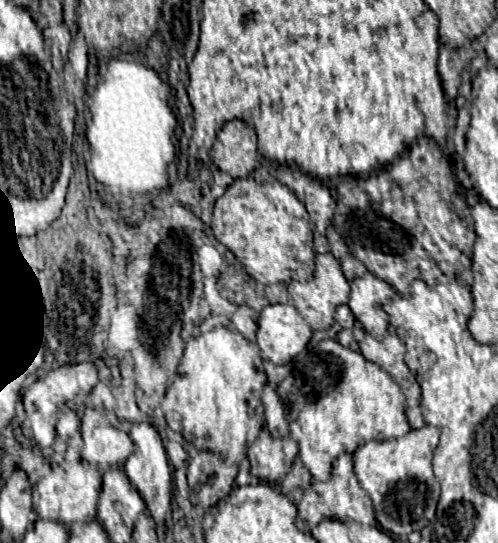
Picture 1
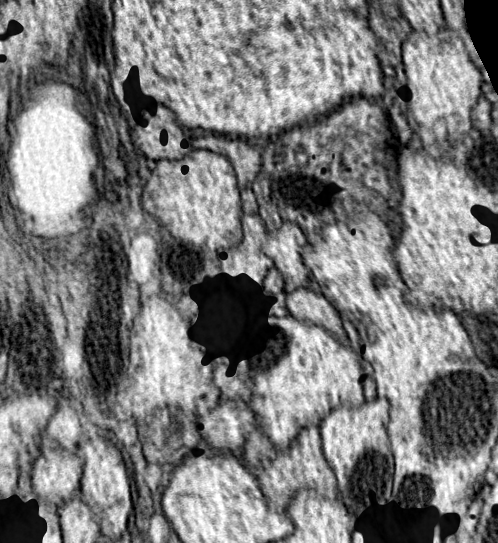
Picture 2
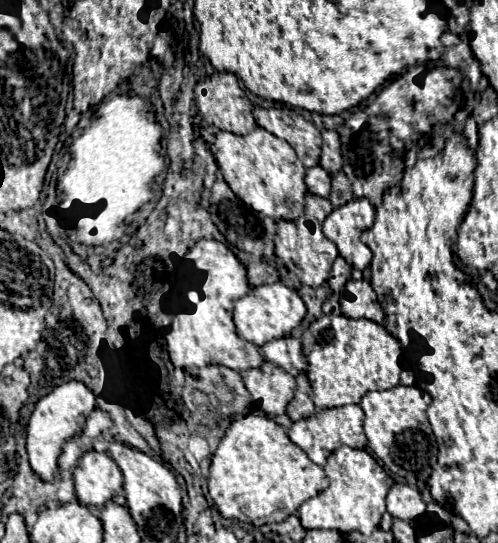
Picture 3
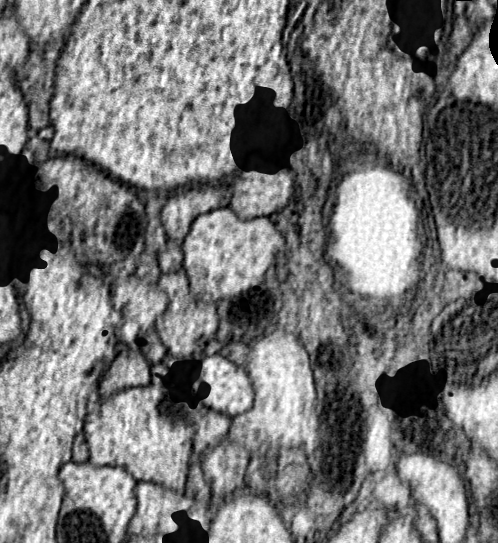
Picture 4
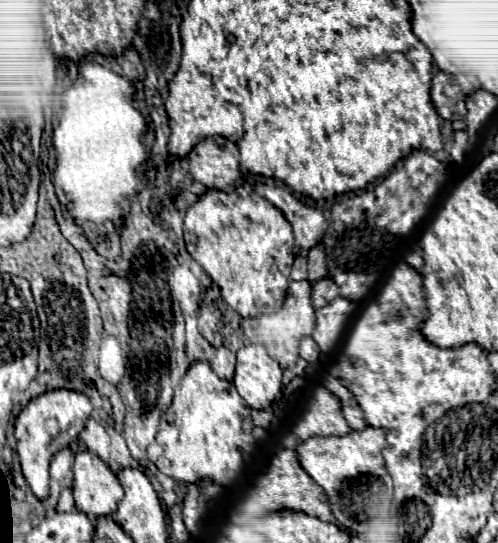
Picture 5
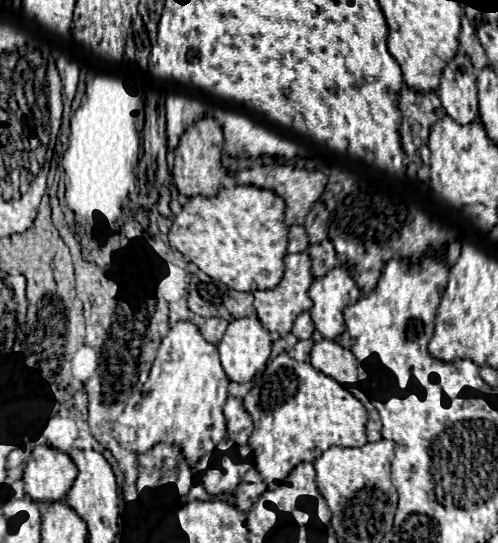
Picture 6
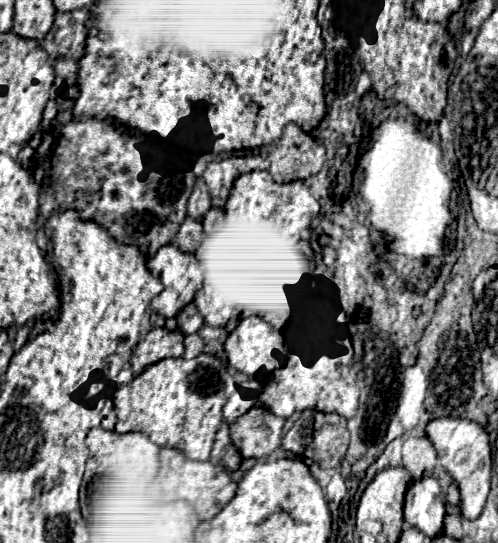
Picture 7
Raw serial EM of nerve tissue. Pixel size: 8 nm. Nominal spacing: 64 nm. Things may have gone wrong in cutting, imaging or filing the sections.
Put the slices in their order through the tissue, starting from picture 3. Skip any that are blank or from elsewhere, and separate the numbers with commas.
3, 4, 7, 2, 6, 5, 1

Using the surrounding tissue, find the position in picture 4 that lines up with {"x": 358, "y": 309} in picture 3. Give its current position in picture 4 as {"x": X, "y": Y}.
{"x": 132, "y": 376}

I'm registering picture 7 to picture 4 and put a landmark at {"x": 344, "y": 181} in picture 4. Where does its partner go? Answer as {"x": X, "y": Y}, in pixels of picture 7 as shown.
{"x": 375, "y": 148}

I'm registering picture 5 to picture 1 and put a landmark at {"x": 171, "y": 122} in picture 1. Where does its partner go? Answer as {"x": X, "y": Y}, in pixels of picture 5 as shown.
{"x": 142, "y": 130}

